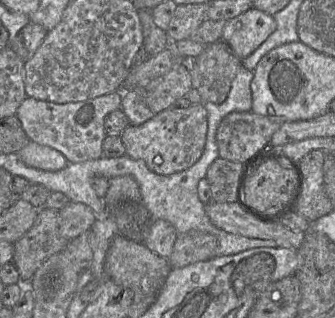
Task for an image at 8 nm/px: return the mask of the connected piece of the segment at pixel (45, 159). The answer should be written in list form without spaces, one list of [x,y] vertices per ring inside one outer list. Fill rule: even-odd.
[[[30,140],[18,155],[26,165],[46,171],[61,170],[69,163],[61,152]]]

